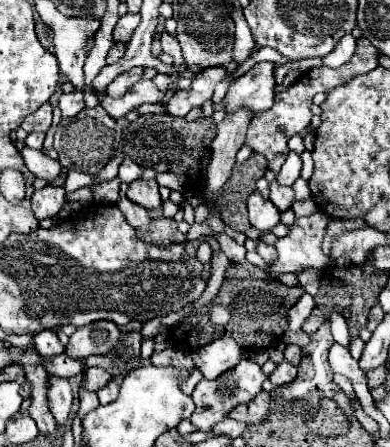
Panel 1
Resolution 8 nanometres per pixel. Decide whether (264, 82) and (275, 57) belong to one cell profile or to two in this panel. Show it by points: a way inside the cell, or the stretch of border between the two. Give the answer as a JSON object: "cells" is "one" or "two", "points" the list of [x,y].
{"cells":"two","points":[[231,82],[241,77],[258,63],[272,62],[275,64]]}

